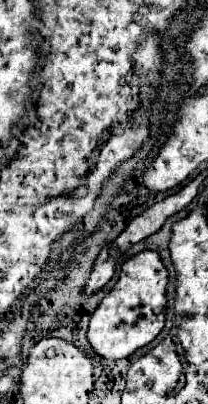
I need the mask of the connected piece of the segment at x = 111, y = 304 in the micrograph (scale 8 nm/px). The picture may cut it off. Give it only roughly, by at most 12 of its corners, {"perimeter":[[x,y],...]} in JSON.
{"perimeter":[[157,252],[125,260],[89,322],[95,354],[121,360],[165,324]]}

